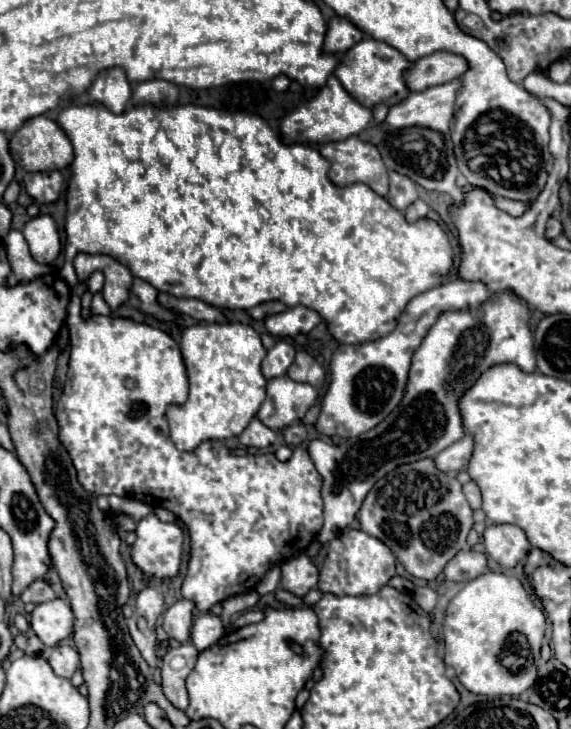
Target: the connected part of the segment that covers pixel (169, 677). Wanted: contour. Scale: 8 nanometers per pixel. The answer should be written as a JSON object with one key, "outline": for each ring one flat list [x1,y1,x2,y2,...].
{"outline":[[181,644,177,648,169,648,161,658,161,674,163,674,163,693,173,706,185,710,189,704,185,681,187,674,193,670,197,660,197,648,193,644]]}

